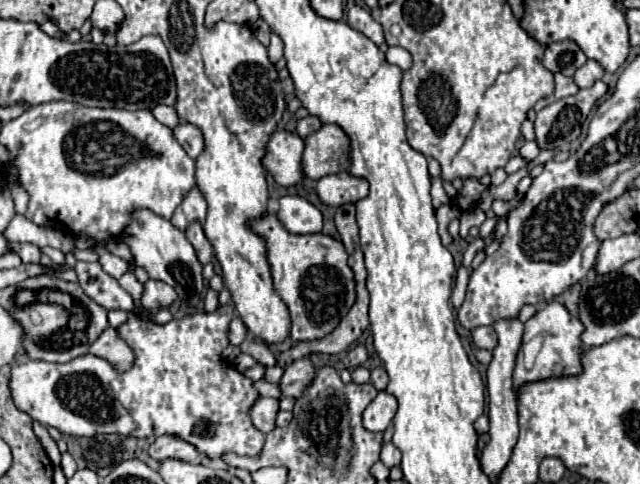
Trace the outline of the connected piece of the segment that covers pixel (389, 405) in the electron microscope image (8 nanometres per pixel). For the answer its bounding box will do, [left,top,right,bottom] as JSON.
[364,391,398,431]

